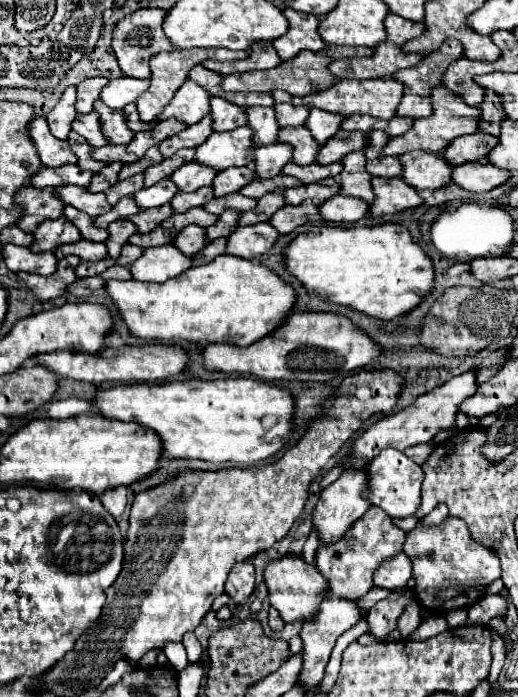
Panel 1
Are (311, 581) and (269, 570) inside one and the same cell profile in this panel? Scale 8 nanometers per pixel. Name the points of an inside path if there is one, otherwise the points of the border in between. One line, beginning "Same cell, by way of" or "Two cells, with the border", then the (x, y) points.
Same cell, by way of (290, 579)

